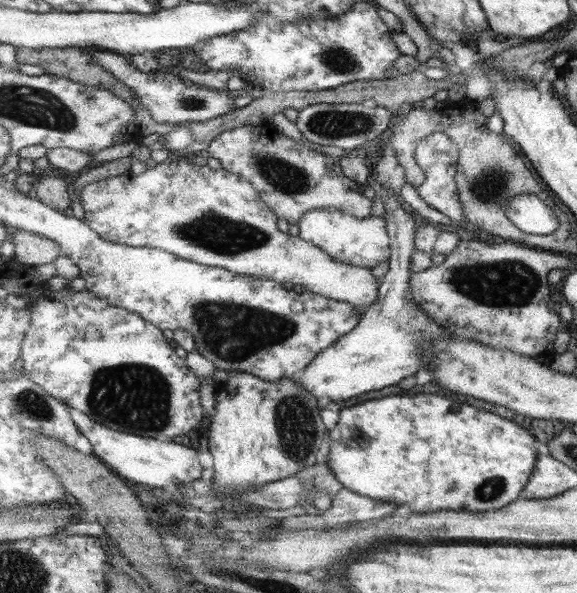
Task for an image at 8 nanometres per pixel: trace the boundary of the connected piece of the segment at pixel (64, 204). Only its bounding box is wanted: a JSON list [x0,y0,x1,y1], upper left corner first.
[34,176,73,213]

